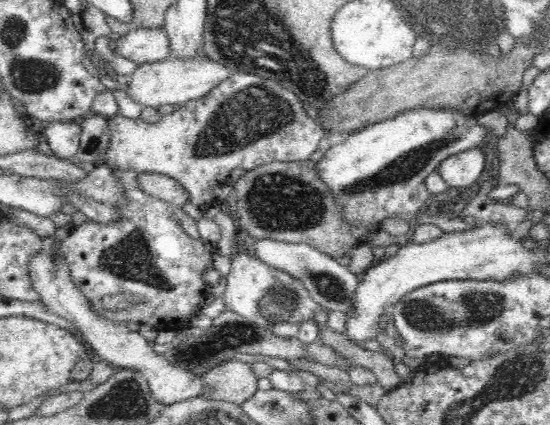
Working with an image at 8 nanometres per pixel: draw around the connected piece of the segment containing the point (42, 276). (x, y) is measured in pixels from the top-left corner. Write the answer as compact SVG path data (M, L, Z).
M40 251L34 259L29 260L32 286L48 310L73 323L81 333L82 340L86 341L104 362L122 369L142 372L148 380L152 399L168 406L177 401L202 397L207 385L201 380L200 375L181 367L174 367L163 355L158 355L139 332L131 331L126 324L106 319L104 313L96 312L90 300L76 287L71 275L65 272L64 262L58 264L56 260L47 251Z

